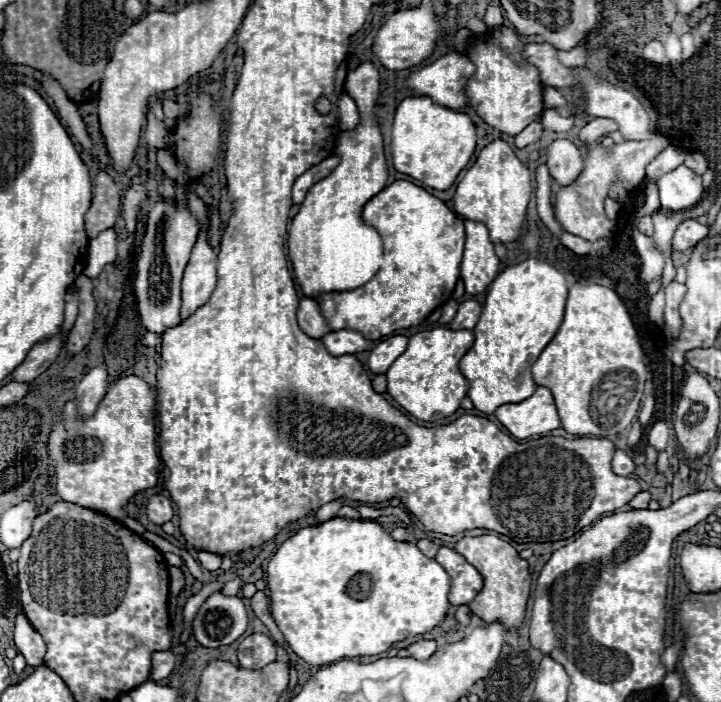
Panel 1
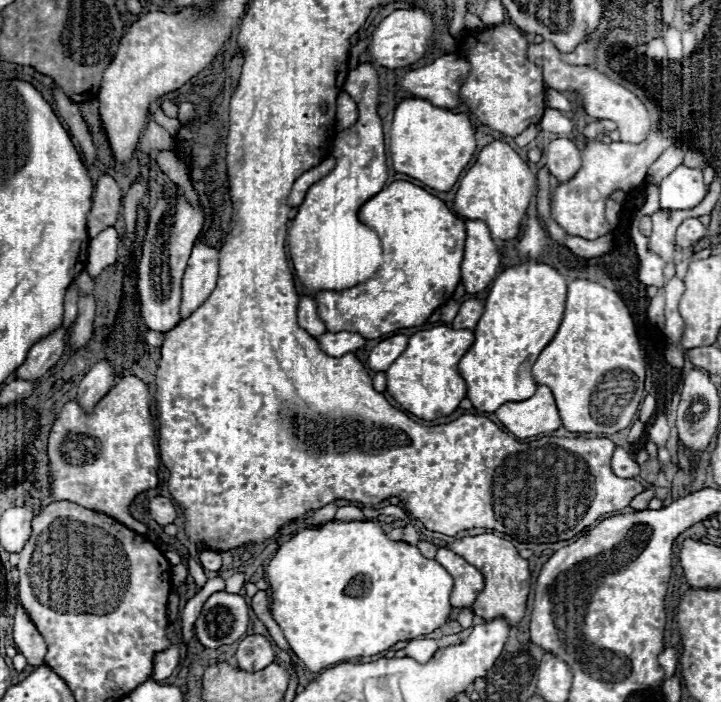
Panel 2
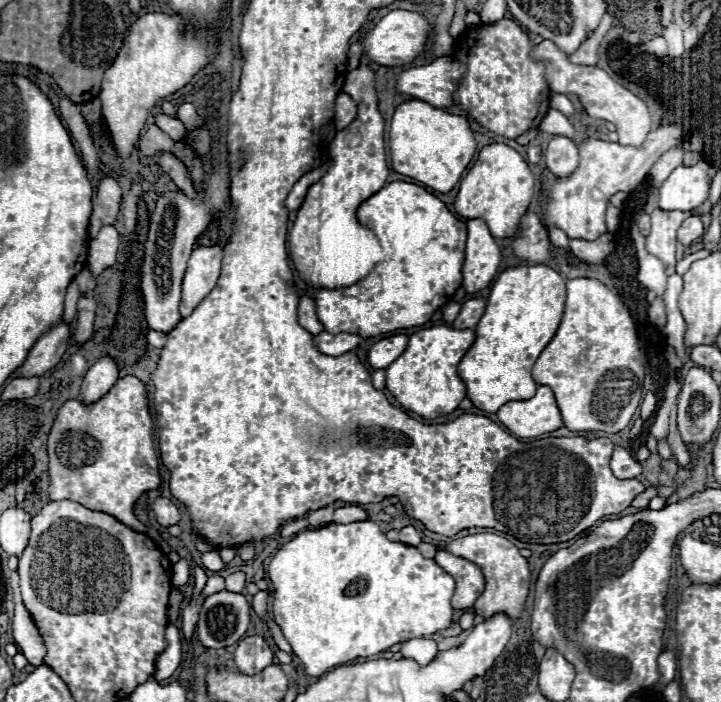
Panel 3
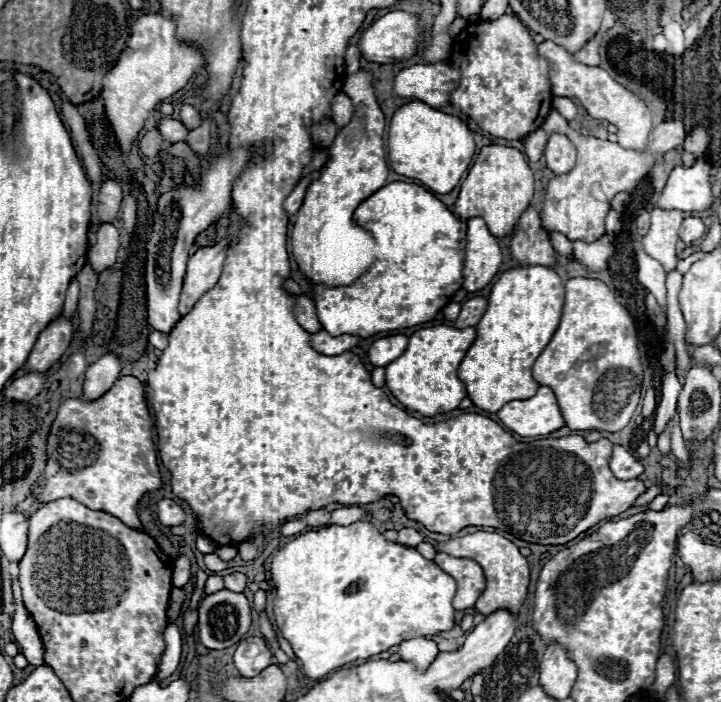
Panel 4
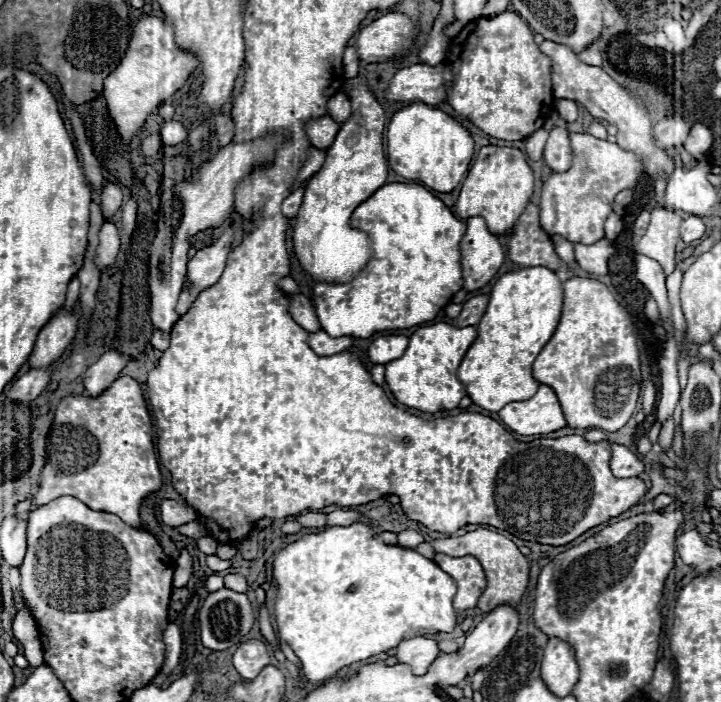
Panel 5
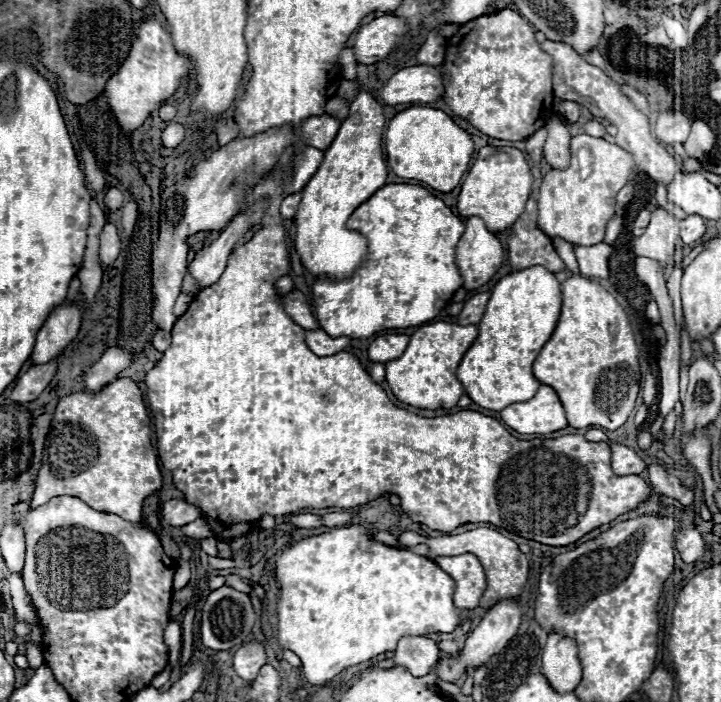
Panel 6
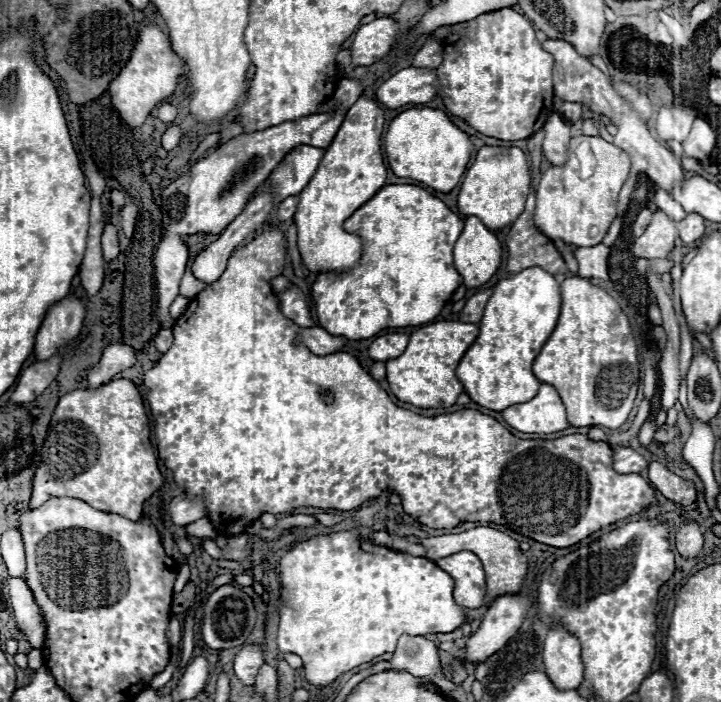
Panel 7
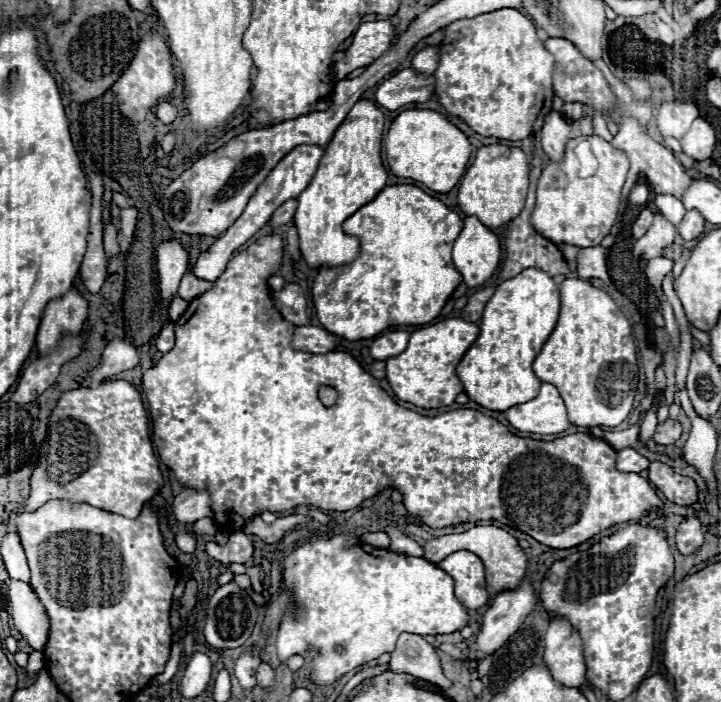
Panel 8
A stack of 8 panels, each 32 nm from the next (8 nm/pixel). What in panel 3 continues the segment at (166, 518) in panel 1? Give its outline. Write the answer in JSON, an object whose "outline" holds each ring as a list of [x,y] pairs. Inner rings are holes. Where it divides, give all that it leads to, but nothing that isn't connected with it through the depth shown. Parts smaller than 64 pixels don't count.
{"outline":[[[158,498],[154,504],[152,504],[152,510],[156,514],[156,520],[162,524],[162,526],[174,526],[182,520],[182,512],[180,508],[168,500],[168,498]]]}

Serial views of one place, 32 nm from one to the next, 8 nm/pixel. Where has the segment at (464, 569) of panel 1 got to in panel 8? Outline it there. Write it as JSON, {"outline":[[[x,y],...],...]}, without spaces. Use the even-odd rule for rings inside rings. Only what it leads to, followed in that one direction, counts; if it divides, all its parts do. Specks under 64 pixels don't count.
{"outline":[[[460,550],[444,558],[438,566],[454,580],[454,594],[466,608],[478,610],[488,604],[490,594],[484,576],[484,564],[476,554]]]}

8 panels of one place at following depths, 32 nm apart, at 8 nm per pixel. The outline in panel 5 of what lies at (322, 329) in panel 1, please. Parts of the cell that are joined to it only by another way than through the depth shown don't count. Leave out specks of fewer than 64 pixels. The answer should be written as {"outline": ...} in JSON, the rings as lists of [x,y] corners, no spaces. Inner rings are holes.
{"outline":[[[288,294],[288,300],[290,300],[290,306],[288,306],[288,312],[292,314],[292,318],[308,332],[316,332],[320,330],[320,322],[316,318],[316,312],[314,312],[314,306],[310,304],[310,300],[304,296],[304,294]]]}

